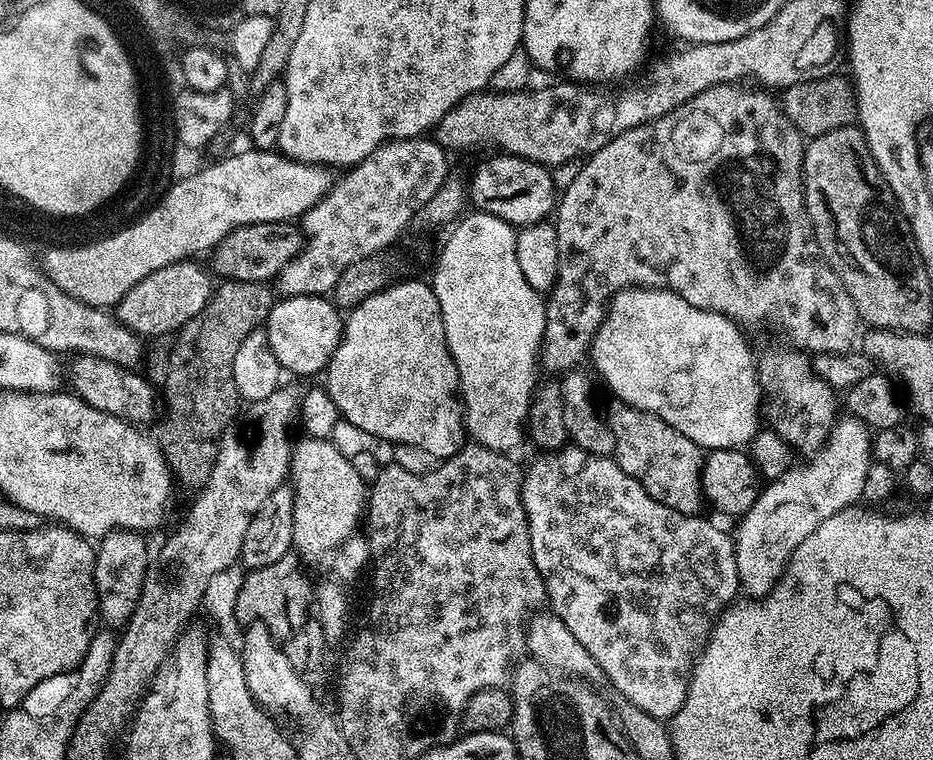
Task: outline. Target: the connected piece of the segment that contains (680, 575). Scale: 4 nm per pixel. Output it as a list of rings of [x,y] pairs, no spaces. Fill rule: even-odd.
[[[565,446],[559,451],[545,451],[537,456],[537,460],[524,472],[524,484],[520,488],[520,493],[528,519],[532,557],[544,580],[546,600],[551,611],[569,627],[574,637],[578,638],[586,650],[594,656],[607,683],[612,683],[624,695],[622,697],[627,703],[640,707],[655,719],[663,722],[671,721],[686,698],[692,666],[696,663],[696,657],[699,656],[704,645],[708,643],[712,625],[737,599],[741,591],[733,537],[729,533],[727,536],[718,525],[703,520],[703,515],[687,516],[650,498],[650,494],[646,494],[641,484],[634,478],[630,478],[630,474],[626,474],[626,470],[622,470],[612,456],[595,456],[575,446]]]

